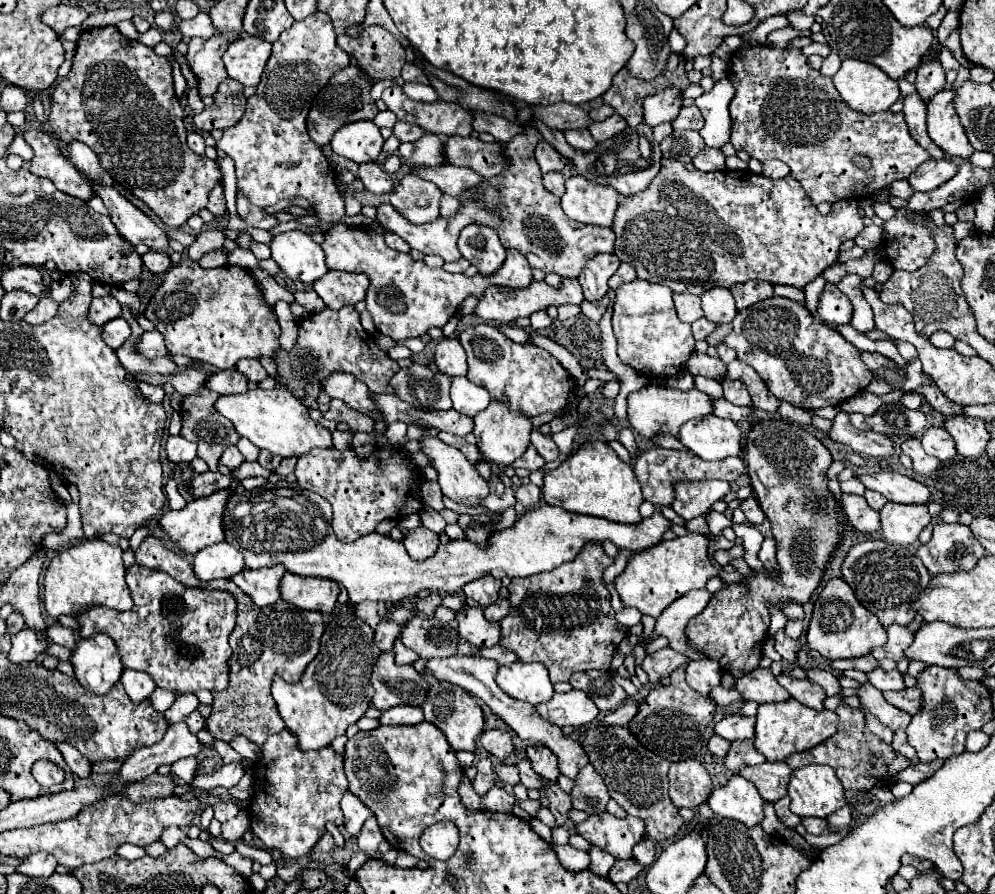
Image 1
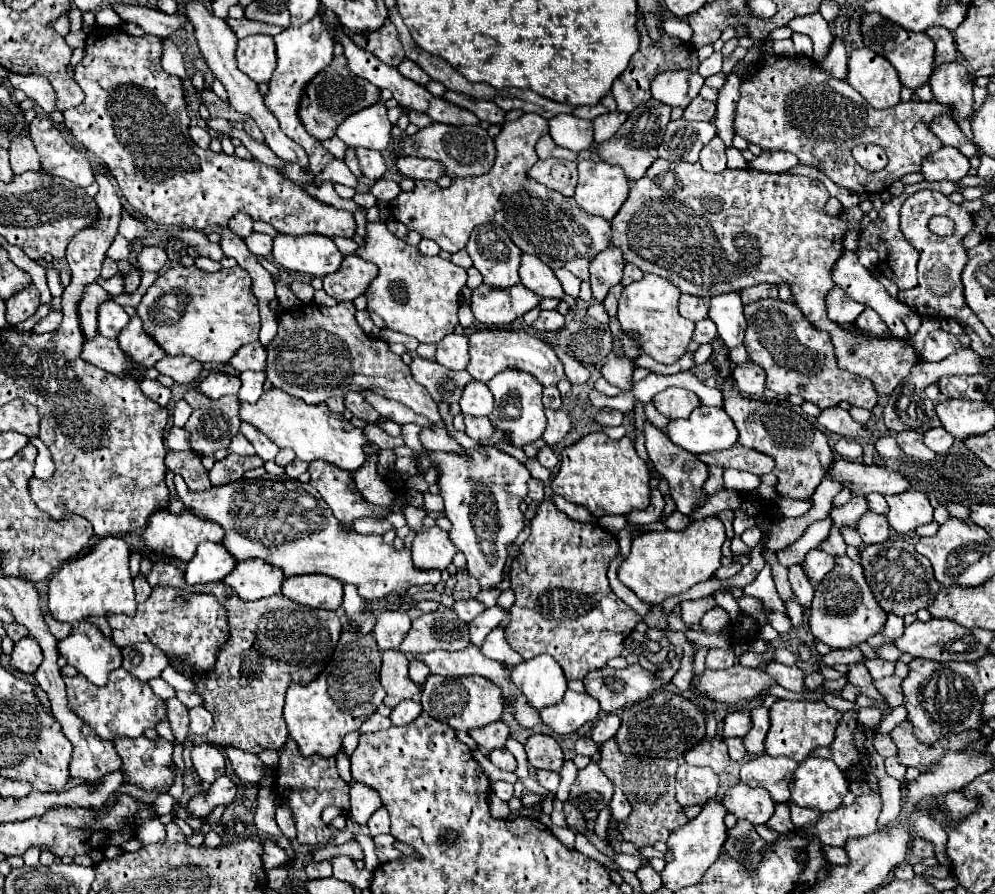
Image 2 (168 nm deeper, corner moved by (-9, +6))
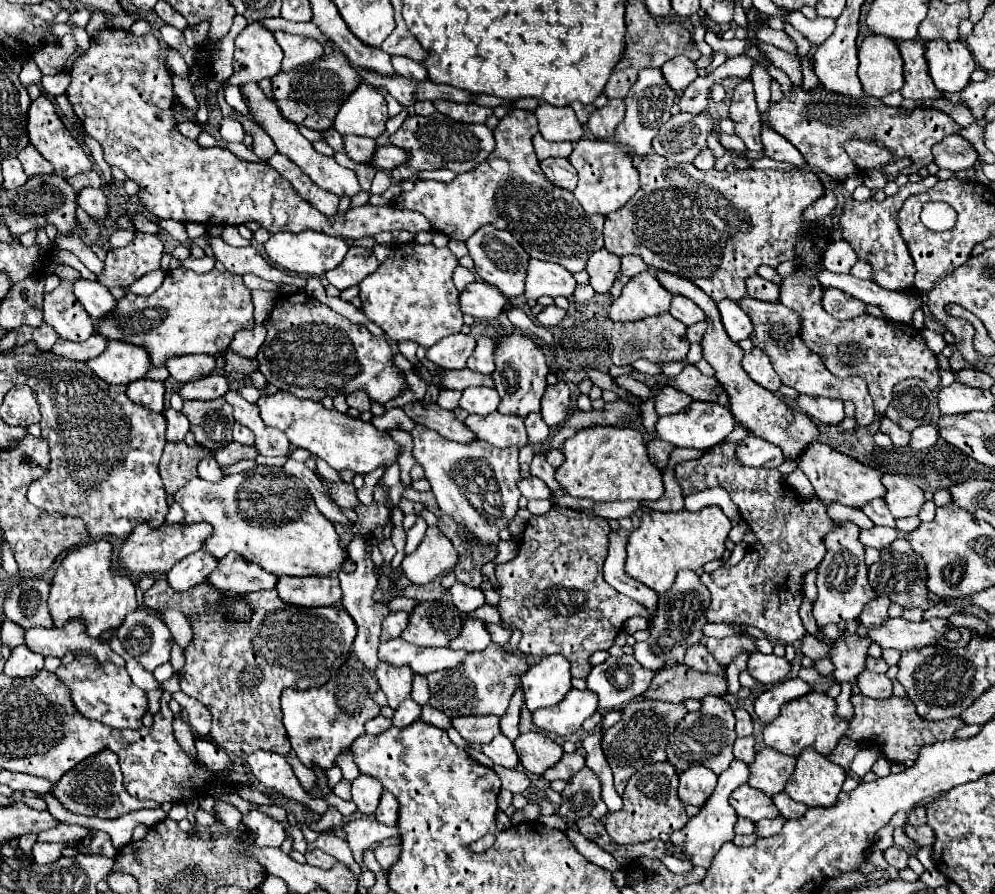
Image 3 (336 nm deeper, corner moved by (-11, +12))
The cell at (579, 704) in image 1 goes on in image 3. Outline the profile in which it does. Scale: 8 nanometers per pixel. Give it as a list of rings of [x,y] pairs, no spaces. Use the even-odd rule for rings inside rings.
[[[571,688],[567,696],[549,708],[533,712],[533,722],[543,732],[557,736],[569,736],[581,728],[581,724],[597,712],[597,696],[591,690]]]

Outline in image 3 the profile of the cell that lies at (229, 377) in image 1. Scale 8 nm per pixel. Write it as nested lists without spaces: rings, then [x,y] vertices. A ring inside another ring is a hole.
[[[211,374],[205,378],[199,378],[195,382],[187,382],[181,386],[179,394],[183,400],[215,400],[223,396],[229,390],[229,382],[221,374]]]

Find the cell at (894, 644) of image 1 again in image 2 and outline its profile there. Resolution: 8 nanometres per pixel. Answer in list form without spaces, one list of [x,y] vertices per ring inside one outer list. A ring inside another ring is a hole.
[[[887,614],[885,626],[883,626],[877,634],[873,634],[871,638],[867,638],[867,642],[869,642],[869,646],[873,646],[873,648],[877,648],[877,646],[881,646],[881,644],[887,644],[887,642],[893,642],[893,638],[897,638],[897,636],[903,634],[903,628],[905,628],[905,624],[903,624],[903,618],[901,618],[901,616]]]

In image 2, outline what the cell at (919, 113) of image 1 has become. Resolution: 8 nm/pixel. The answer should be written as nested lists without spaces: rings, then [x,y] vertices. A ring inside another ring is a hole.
[[[935,118],[931,130],[933,130],[933,134],[937,134],[937,138],[939,138],[945,146],[957,148],[957,150],[963,152],[967,158],[979,156],[979,148],[965,138],[965,134],[961,132],[959,124],[953,122],[953,118]]]

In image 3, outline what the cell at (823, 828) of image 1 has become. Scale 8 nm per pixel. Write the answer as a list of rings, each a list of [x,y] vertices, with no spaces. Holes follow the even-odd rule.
[[[785,792],[775,794],[775,796],[773,796],[773,802],[775,802],[775,806],[779,808],[779,812],[781,812],[783,816],[787,816],[787,818],[799,818],[799,816],[803,816],[803,814],[807,812],[807,806],[805,806],[805,804],[793,802]]]

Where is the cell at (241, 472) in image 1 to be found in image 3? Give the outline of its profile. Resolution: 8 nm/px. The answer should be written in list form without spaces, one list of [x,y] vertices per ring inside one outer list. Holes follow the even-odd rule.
[[[231,442],[229,446],[225,448],[219,448],[215,452],[215,460],[221,468],[227,468],[239,460],[245,460],[245,458],[257,458],[257,448],[255,446],[241,446],[237,442]]]

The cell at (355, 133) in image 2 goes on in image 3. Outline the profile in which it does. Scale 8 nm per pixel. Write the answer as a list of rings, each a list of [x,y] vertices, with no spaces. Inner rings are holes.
[[[361,84],[339,108],[335,116],[335,130],[343,136],[367,136],[379,138],[385,132],[385,122],[389,120],[387,102],[377,88]]]

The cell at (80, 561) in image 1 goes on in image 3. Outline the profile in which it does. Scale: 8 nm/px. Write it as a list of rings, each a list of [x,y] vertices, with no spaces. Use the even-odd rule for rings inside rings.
[[[97,540],[91,544],[79,546],[75,550],[71,550],[57,566],[53,582],[51,582],[51,592],[49,592],[49,612],[51,612],[55,626],[63,626],[65,622],[69,622],[73,618],[83,618],[89,636],[99,638],[105,630],[119,628],[119,624],[123,624],[125,616],[133,610],[137,610],[135,586],[127,576],[119,576],[113,570],[113,546],[109,540]]]

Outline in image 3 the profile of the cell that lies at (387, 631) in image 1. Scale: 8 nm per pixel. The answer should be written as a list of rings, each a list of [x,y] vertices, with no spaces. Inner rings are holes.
[[[389,612],[383,620],[381,642],[387,642],[391,638],[399,638],[399,634],[405,630],[407,624],[409,624],[409,614],[407,612]]]

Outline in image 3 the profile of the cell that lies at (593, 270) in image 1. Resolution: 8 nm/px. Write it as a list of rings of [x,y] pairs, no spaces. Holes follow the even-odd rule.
[[[605,248],[593,252],[593,256],[587,260],[587,274],[589,274],[589,284],[593,286],[595,292],[607,292],[613,286],[615,276],[621,270],[621,258],[607,252]]]

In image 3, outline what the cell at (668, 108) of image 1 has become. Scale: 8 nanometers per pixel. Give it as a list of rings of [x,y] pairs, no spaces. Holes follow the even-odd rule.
[[[675,56],[673,60],[669,60],[667,64],[661,66],[661,72],[663,72],[663,78],[667,80],[669,88],[675,90],[677,94],[683,94],[683,90],[699,76],[695,62],[691,62],[685,56]]]

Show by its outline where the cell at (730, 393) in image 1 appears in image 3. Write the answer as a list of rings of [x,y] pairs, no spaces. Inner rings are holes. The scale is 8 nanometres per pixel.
[[[753,348],[749,354],[743,356],[743,370],[751,376],[751,380],[767,388],[769,392],[777,392],[781,386],[781,380],[773,370],[769,356],[759,348]]]

